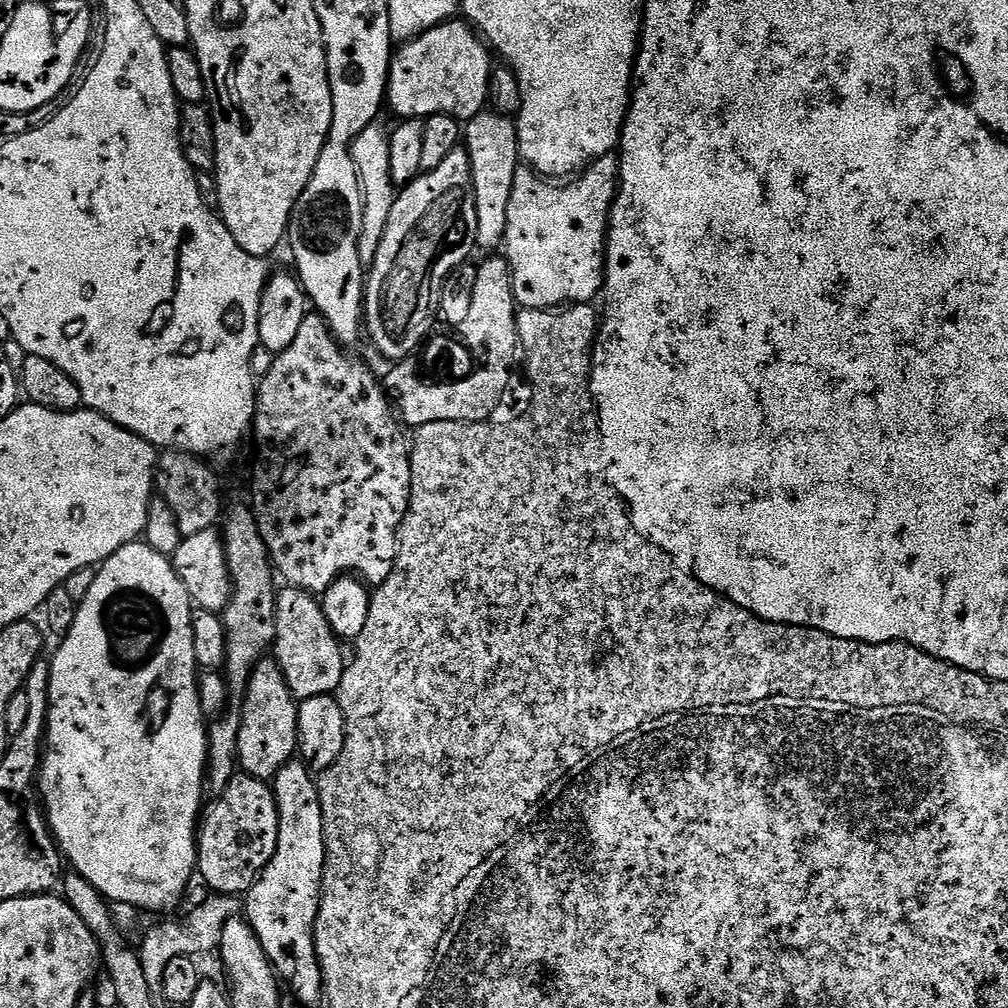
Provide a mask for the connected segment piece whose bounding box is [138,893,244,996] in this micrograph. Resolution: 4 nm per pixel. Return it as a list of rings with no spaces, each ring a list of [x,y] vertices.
[[[217,893],[209,895],[209,897],[193,910],[192,918],[188,919],[185,924],[162,922],[143,933],[141,937],[141,940],[143,939],[142,946],[139,945],[138,955],[142,962],[146,984],[153,995],[161,995],[164,972],[166,972],[166,967],[171,960],[182,956],[190,957],[196,953],[215,953],[220,947],[226,922],[235,919],[243,911],[244,902],[240,896]]]

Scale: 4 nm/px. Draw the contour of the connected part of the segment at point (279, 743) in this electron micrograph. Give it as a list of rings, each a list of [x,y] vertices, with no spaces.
[[[265,658],[256,665],[242,703],[244,708],[240,712],[238,764],[247,775],[266,782],[293,759],[299,745],[298,704],[275,659]]]

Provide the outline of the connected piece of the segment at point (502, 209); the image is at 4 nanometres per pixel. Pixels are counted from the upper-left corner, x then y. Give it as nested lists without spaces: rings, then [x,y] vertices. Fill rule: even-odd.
[[[485,110],[467,121],[462,132],[462,140],[470,158],[474,198],[478,210],[476,243],[481,249],[499,249],[507,230],[507,211],[510,207],[516,168],[522,160],[520,140],[516,137],[516,125],[507,115],[496,110]]]

